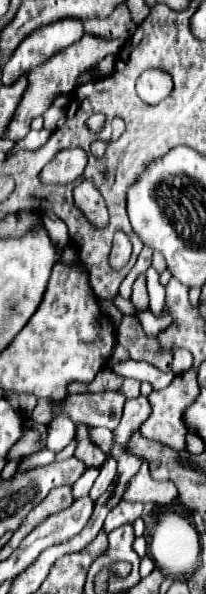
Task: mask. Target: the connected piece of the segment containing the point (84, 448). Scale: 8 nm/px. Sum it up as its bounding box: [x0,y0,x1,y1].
[74,424,104,468]

